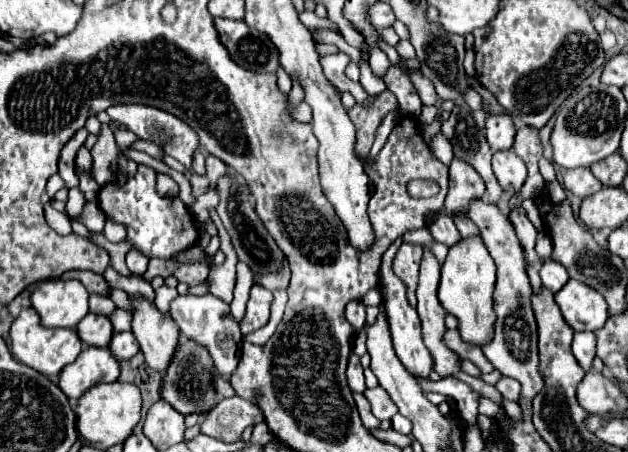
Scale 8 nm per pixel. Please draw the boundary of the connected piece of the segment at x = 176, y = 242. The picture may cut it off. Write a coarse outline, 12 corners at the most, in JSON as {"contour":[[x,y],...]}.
{"contour":[[140,164],[98,200],[148,258],[178,262],[200,232],[188,206],[156,192]]}

